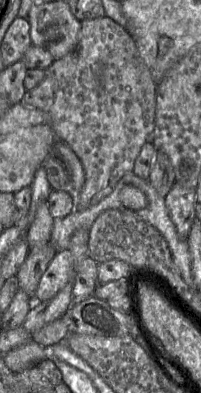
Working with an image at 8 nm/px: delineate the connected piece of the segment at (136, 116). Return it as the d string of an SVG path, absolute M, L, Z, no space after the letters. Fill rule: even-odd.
M103 16L81 21L81 29L76 48L66 56L55 60L46 69L43 80L34 89L26 91L22 99L22 104L43 111L48 116L57 139L68 144L82 163L85 179L80 192L74 198L74 210L85 210L97 204L100 200L110 194L122 176L132 171L136 157L144 143L150 141L154 130L157 87L158 83L153 79L150 70L141 60L135 40L128 29L121 26L113 19Z

